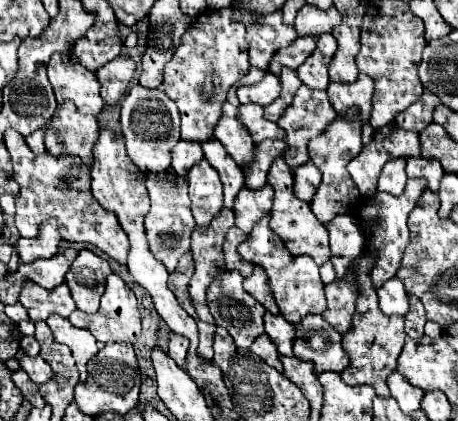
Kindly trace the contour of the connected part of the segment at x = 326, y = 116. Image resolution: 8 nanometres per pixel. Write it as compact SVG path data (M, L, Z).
M301 85L293 97L293 103L285 109L285 113L279 117L277 125L281 129L285 129L285 143L287 143L287 151L285 151L285 163L289 165L289 169L297 169L299 165L305 165L309 161L307 155L307 143L309 139L317 137L317 133L321 133L321 129L325 129L325 125L329 125L329 121L333 121L333 117L337 117L333 105L329 103L329 97L325 91L315 91L309 89L305 85Z

